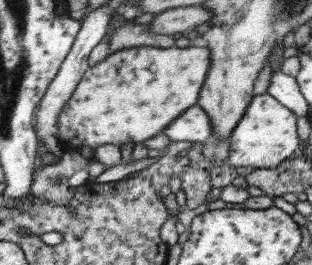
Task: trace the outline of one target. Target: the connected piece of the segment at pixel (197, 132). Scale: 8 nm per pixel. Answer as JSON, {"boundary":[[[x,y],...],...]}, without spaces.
{"boundary":[[[195,104],[184,110],[172,120],[161,132],[170,141],[199,142],[211,136],[211,124],[207,115]]]}

